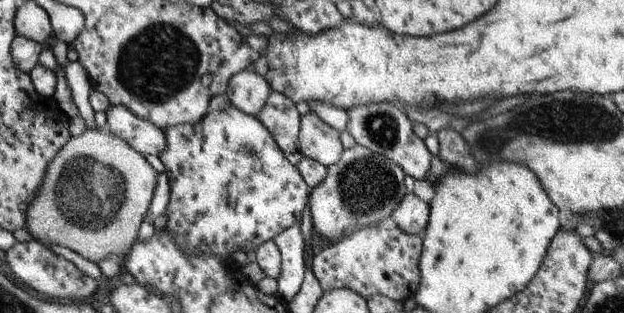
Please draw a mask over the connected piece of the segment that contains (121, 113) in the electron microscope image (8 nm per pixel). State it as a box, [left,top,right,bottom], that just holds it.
[104,106,165,156]

